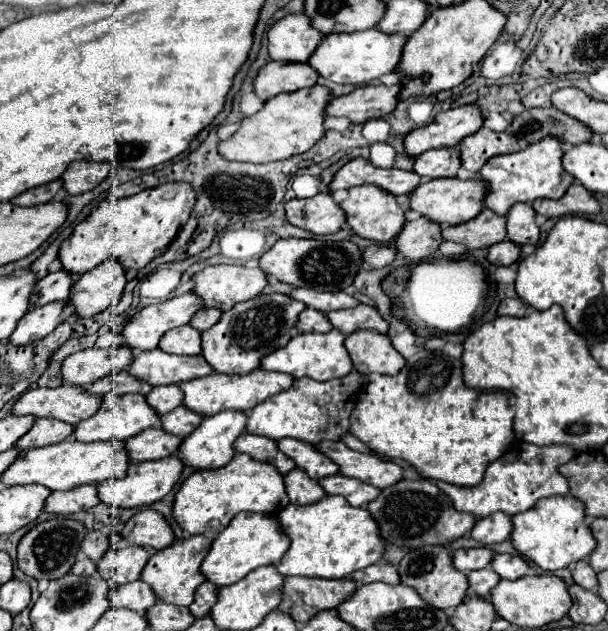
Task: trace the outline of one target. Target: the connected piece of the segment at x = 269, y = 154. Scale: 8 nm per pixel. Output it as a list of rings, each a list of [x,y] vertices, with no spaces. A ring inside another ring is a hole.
[[[322,85],[300,89],[296,93],[276,95],[270,101],[266,101],[256,115],[242,119],[238,131],[230,139],[220,141],[218,153],[228,161],[248,161],[248,163],[270,163],[304,153],[324,135],[322,121],[324,121],[324,107],[328,101],[330,101],[330,89]]]

